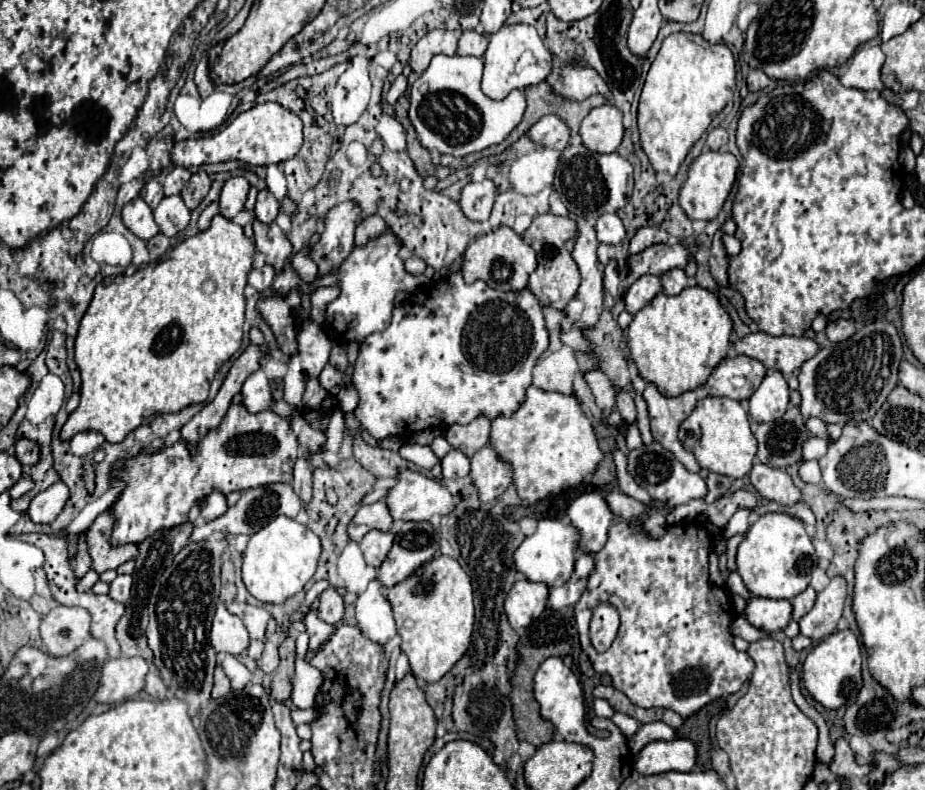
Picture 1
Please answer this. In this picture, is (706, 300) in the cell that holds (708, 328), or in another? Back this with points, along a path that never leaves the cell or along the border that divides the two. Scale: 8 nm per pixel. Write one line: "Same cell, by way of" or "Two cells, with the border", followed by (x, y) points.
Same cell, by way of (710, 327)

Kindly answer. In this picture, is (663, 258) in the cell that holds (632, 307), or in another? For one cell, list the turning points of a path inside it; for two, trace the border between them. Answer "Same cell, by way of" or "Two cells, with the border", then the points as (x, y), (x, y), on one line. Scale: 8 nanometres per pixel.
Two cells, with the border (623, 299), (624, 295), (626, 295), (626, 293), (630, 290), (630, 287), (638, 279), (640, 279), (640, 277), (646, 275), (660, 276)

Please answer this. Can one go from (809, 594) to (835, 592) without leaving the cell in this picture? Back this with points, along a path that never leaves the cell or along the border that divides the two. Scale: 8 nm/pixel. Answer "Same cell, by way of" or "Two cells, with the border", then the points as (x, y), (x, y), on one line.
Two cells, with the border (799, 622), (814, 607), (818, 593)

